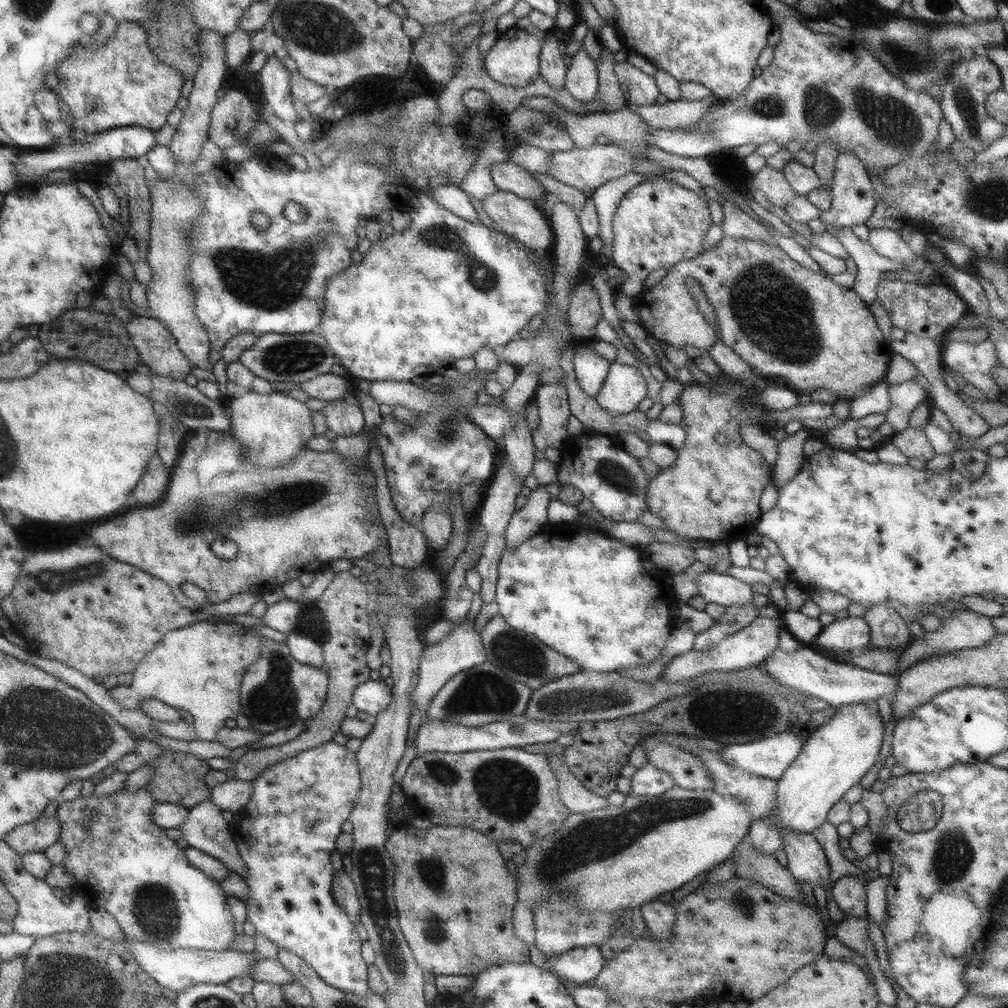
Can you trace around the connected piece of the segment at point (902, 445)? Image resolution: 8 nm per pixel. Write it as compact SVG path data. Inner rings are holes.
M909 426L903 431L896 432L892 436L892 442L908 459L918 458L918 460L928 462L936 456L936 453L934 453L935 448L928 440L926 433L917 428Z

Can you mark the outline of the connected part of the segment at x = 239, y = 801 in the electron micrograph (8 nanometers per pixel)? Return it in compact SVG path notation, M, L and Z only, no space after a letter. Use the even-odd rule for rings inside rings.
M228 779L211 789L210 802L214 802L230 816L239 814L241 809L248 805L248 801L253 797L252 793L252 781Z

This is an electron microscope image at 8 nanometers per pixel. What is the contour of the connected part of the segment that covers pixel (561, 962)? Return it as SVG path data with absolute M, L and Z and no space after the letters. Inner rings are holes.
M598 947L578 948L549 958L549 972L568 982L584 985L594 980L604 968L606 960Z

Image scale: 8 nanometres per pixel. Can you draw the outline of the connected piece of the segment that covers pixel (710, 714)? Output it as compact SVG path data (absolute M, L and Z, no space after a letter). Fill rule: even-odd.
M706 682L693 688L689 693L667 698L666 701L659 702L644 712L624 715L612 720L582 721L574 734L574 743L565 747L563 758L568 768L588 790L604 797L617 789L616 780L621 776L620 771L626 764L629 764L629 756L634 745L639 743L644 736L660 732L683 733L696 738L712 738L712 740L723 742L726 745L741 745L770 738L783 732L792 732L805 743L817 729L810 723L811 714L812 710L804 705L787 701L784 697L768 694L752 685L740 683L735 687L730 683Z

